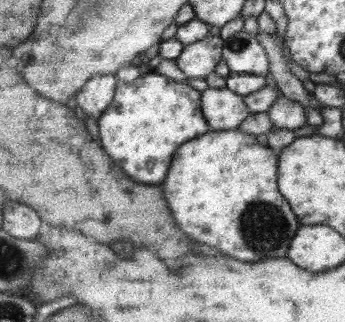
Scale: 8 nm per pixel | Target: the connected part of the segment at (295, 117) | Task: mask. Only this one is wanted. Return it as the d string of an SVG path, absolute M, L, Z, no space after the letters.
M278 93L276 101L267 110L274 128L297 131L306 125L306 110L302 104Z

